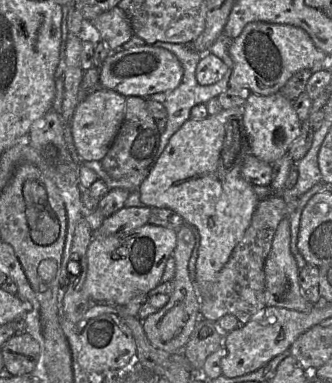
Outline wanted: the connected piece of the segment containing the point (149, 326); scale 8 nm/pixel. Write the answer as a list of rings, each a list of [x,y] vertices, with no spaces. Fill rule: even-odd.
[[[182,225],[177,230],[177,241],[172,257],[175,261],[174,289],[167,304],[157,312],[142,321],[145,334],[150,343],[168,353],[182,352],[192,334],[198,319],[199,295],[195,282],[192,283],[188,263],[194,248],[194,235],[188,225]]]

